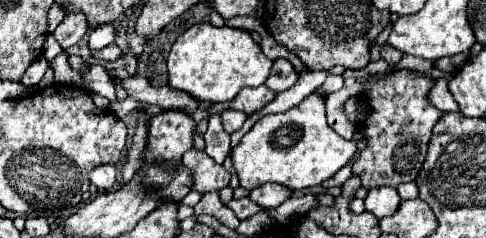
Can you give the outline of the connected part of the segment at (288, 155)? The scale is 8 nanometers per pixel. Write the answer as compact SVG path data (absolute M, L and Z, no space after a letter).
M314 92L284 114L262 116L232 148L232 168L236 170L242 188L254 190L266 182L276 182L290 190L320 186L354 156L356 142L344 140L328 126L324 102L316 100L322 100L322 96Z

